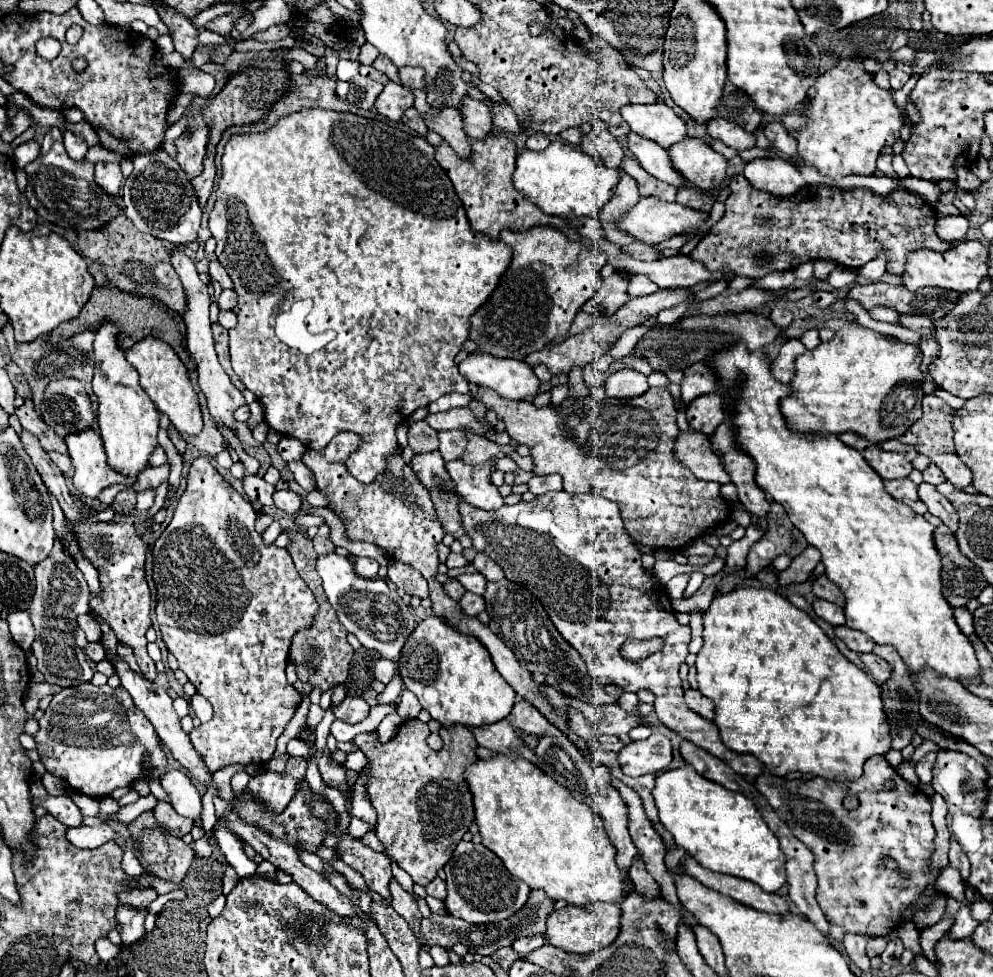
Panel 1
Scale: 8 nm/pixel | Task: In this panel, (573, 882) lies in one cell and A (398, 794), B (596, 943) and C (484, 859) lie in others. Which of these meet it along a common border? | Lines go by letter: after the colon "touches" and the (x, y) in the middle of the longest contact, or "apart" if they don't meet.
A: touches (470, 789)
B: touches (593, 905)
C: touches (505, 866)

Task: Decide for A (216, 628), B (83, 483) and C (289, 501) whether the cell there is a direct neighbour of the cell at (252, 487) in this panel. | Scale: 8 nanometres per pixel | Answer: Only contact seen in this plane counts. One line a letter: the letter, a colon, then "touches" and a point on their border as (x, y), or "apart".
A: touches (249, 500)
B: apart
C: touches (272, 497)

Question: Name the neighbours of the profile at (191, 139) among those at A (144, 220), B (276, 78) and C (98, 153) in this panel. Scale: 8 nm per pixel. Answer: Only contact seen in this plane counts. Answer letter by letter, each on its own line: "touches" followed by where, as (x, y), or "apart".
A: touches (182, 169)
B: touches (204, 157)
C: apart

